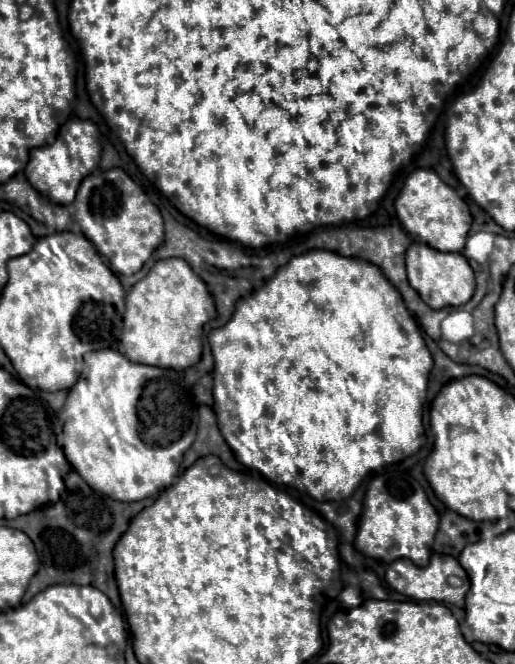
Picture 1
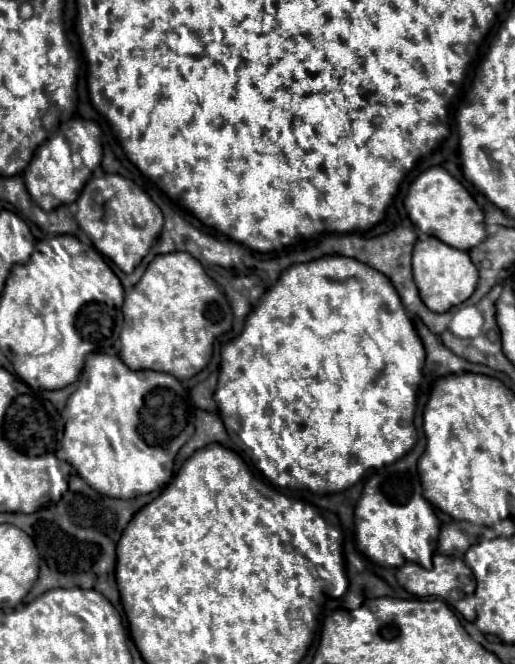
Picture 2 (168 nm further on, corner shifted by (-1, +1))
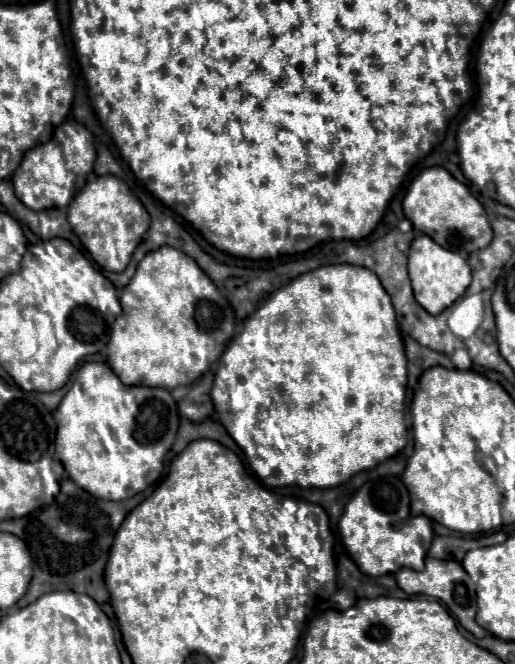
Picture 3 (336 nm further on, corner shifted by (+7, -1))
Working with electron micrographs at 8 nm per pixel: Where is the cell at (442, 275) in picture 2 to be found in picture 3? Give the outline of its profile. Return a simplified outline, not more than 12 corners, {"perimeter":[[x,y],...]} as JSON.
{"perimeter":[[418,234],[408,254],[414,298],[440,314],[466,292],[470,266]]}

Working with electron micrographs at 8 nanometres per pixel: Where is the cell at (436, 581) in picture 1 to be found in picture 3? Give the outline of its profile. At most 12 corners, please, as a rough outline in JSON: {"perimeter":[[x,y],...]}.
{"perimeter":[[428,558],[422,572],[402,568],[406,594],[444,602],[476,638],[474,582],[456,560]]}

